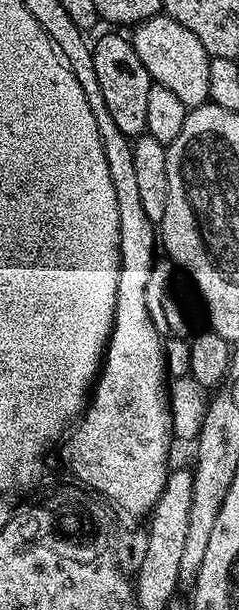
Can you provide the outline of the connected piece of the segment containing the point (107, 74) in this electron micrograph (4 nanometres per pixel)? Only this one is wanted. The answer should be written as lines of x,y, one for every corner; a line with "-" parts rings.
125,33
102,34
92,42
92,64
96,72
96,84
100,84
100,92
104,96
104,104
108,104
108,113
116,128
124,132
131,140
146,133
148,124
148,88
152,79
148,68
144,68
144,60
136,52
133,41
126,38

